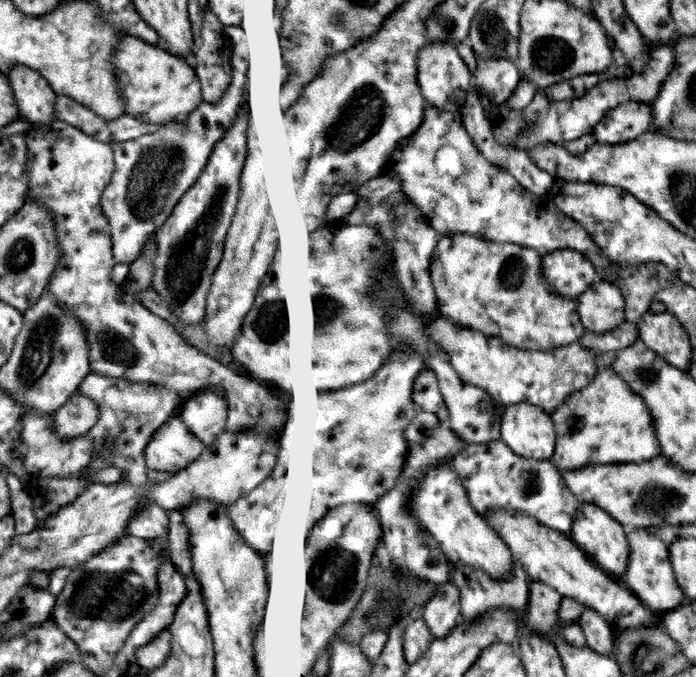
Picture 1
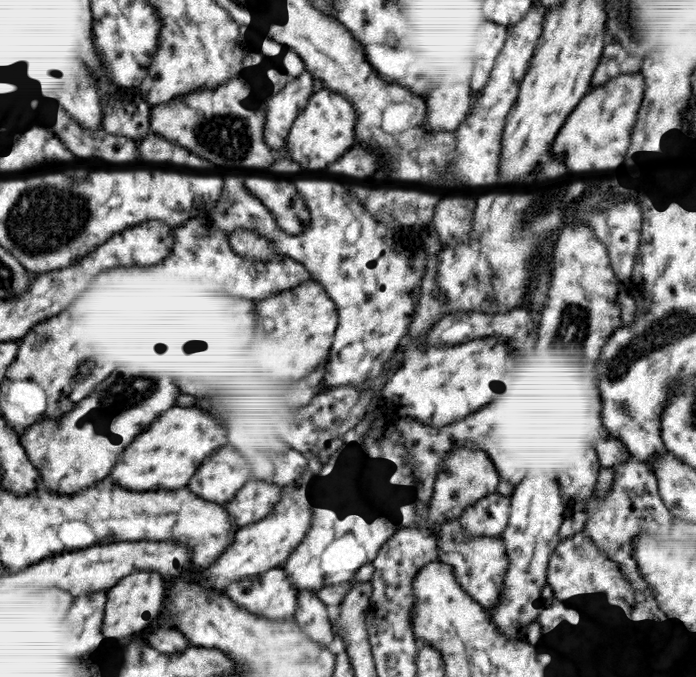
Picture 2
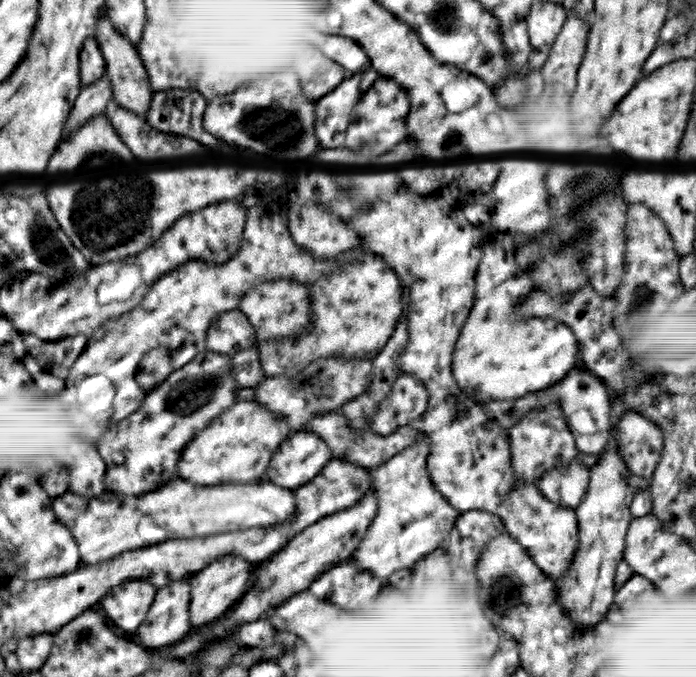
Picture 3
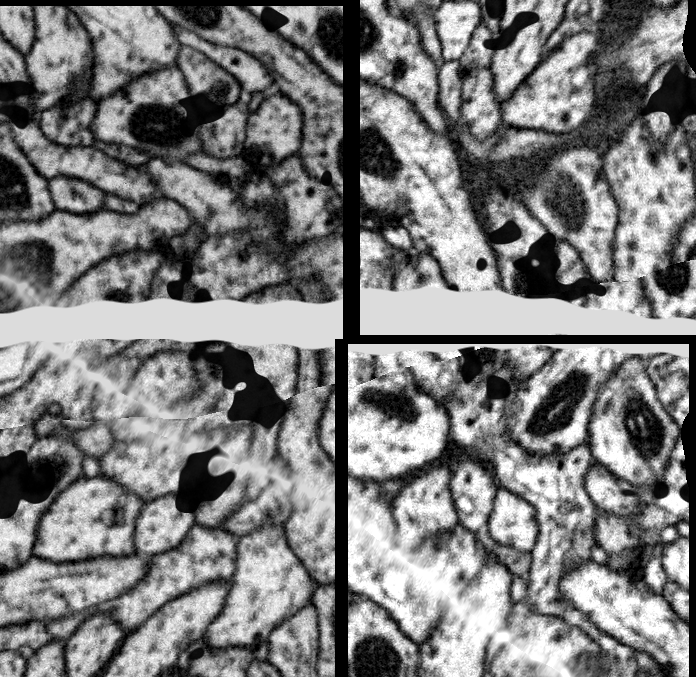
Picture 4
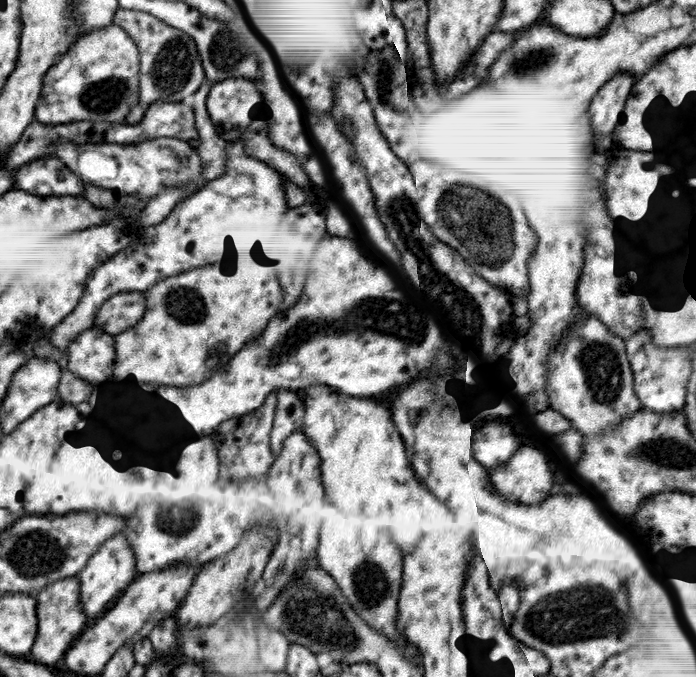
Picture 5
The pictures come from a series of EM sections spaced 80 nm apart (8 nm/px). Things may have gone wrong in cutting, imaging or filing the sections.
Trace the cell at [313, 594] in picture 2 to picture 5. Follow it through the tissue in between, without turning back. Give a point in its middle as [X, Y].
[273, 648]

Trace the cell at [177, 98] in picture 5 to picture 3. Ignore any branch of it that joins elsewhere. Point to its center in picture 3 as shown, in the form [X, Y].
[319, 76]

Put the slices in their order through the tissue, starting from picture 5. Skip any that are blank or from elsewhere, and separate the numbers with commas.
5, 1, 4, 3, 2

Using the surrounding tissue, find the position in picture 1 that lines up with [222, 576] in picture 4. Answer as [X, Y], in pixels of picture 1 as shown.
[480, 490]

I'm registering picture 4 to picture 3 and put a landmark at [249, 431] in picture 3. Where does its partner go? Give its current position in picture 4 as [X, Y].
[108, 502]

